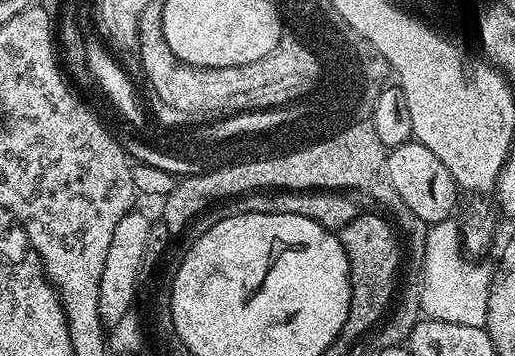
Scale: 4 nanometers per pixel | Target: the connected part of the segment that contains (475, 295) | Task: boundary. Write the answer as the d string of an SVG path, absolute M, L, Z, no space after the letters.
M454 218L428 226L425 259L422 261L420 312L428 320L456 320L464 325L477 325L486 320L492 268L473 263L462 248L462 230Z

